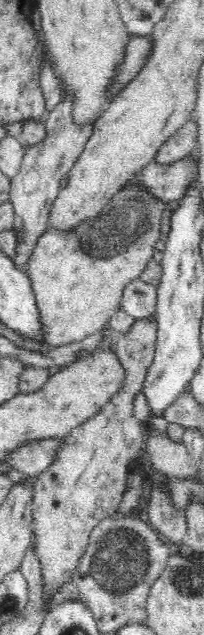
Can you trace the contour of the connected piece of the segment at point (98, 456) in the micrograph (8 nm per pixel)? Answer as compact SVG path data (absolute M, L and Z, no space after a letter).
M136 321L131 330L117 342L117 356L125 368L125 389L87 421L73 427L67 435L57 438L53 461L41 473L35 475L32 518L34 537L32 554L39 564L41 597L38 613L49 613L55 603L55 595L63 593L63 587L73 579L81 557L87 553L91 535L105 520L115 517L124 491L127 491L129 474L134 458L145 448L147 429L134 417L134 401L141 391L141 380L150 364L156 340L155 321Z

